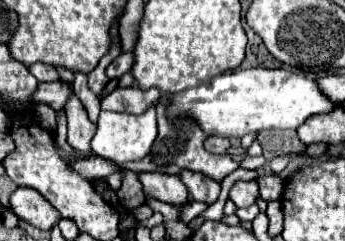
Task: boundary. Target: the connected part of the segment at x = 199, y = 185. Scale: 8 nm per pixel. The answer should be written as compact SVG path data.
M180 172L180 180L186 184L192 200L212 204L220 194L220 182L210 180L208 176L202 176L198 172Z

